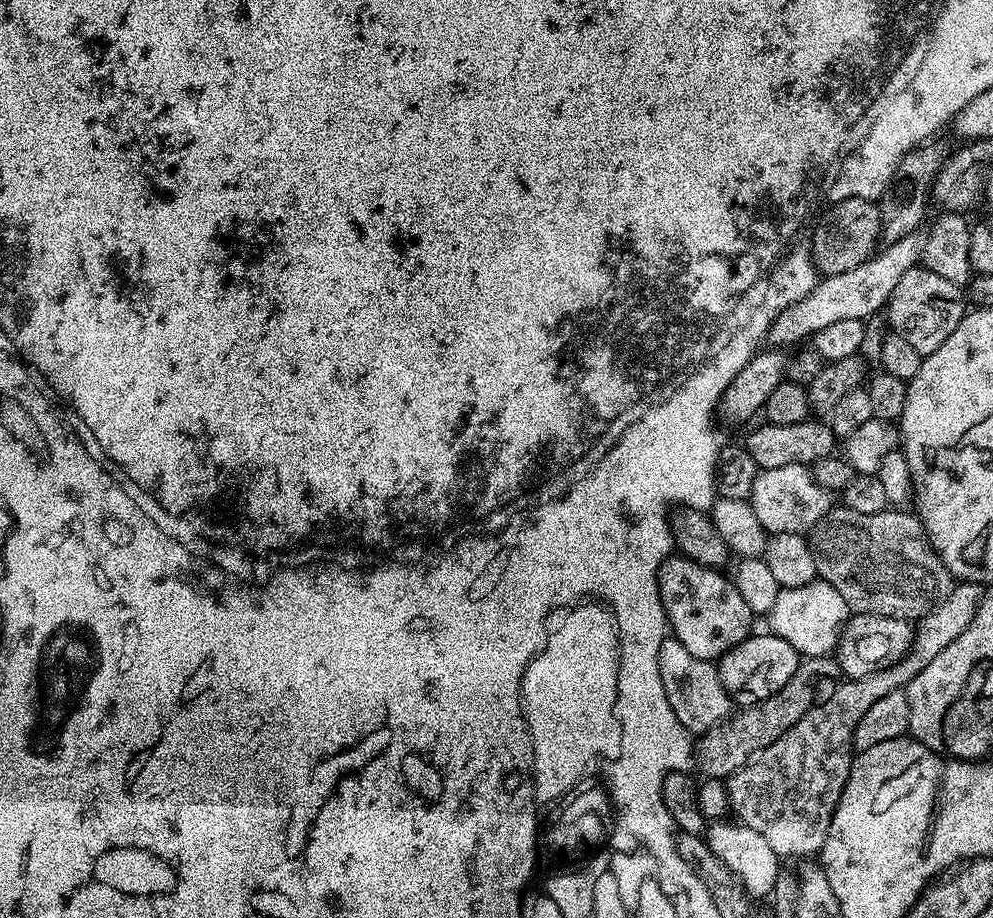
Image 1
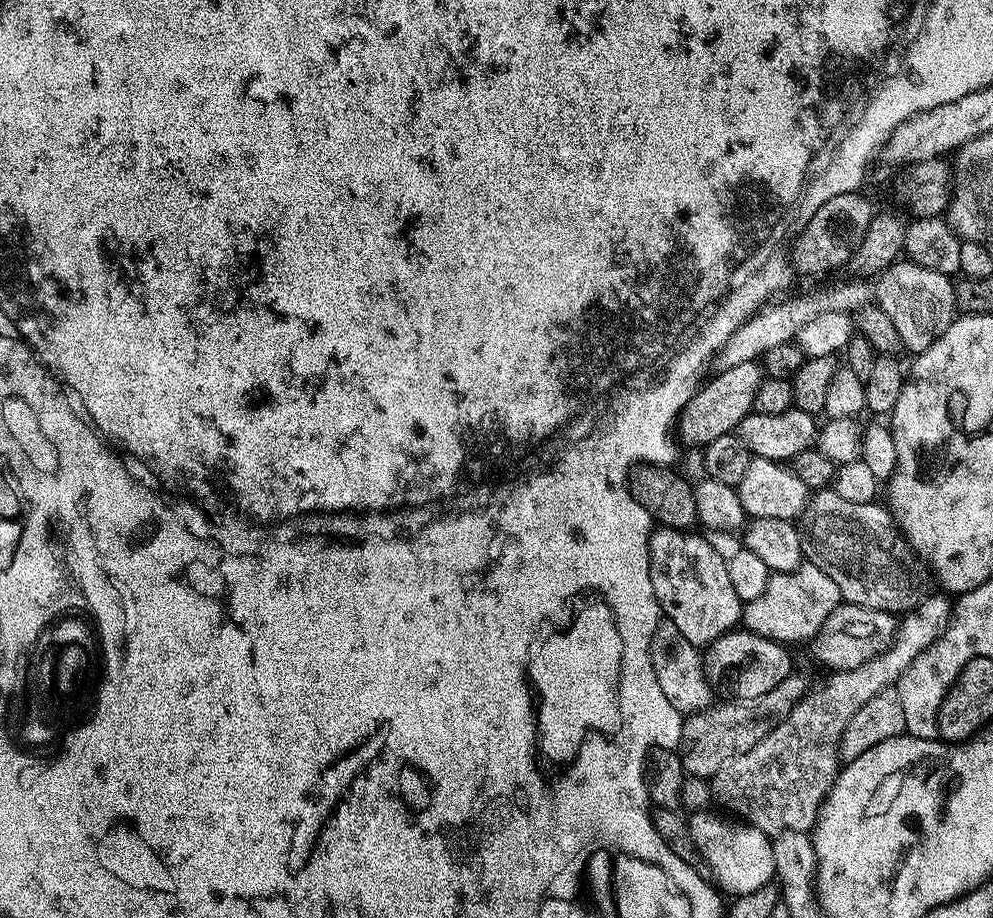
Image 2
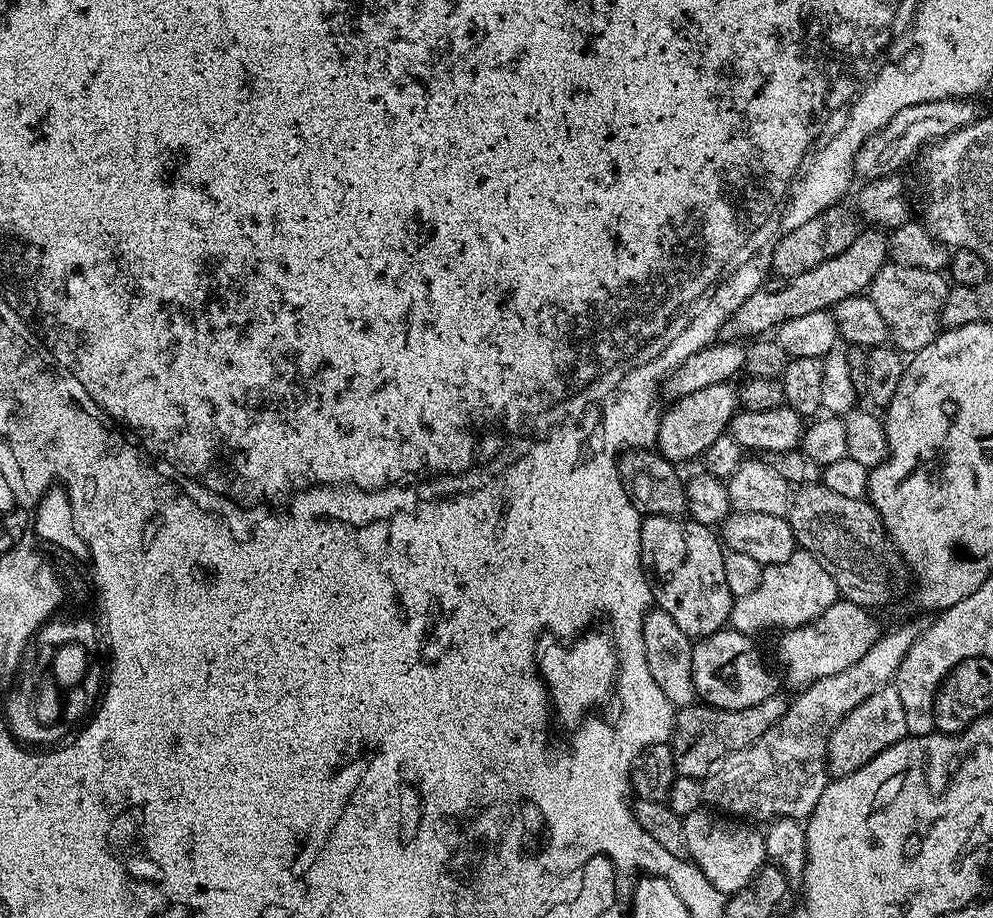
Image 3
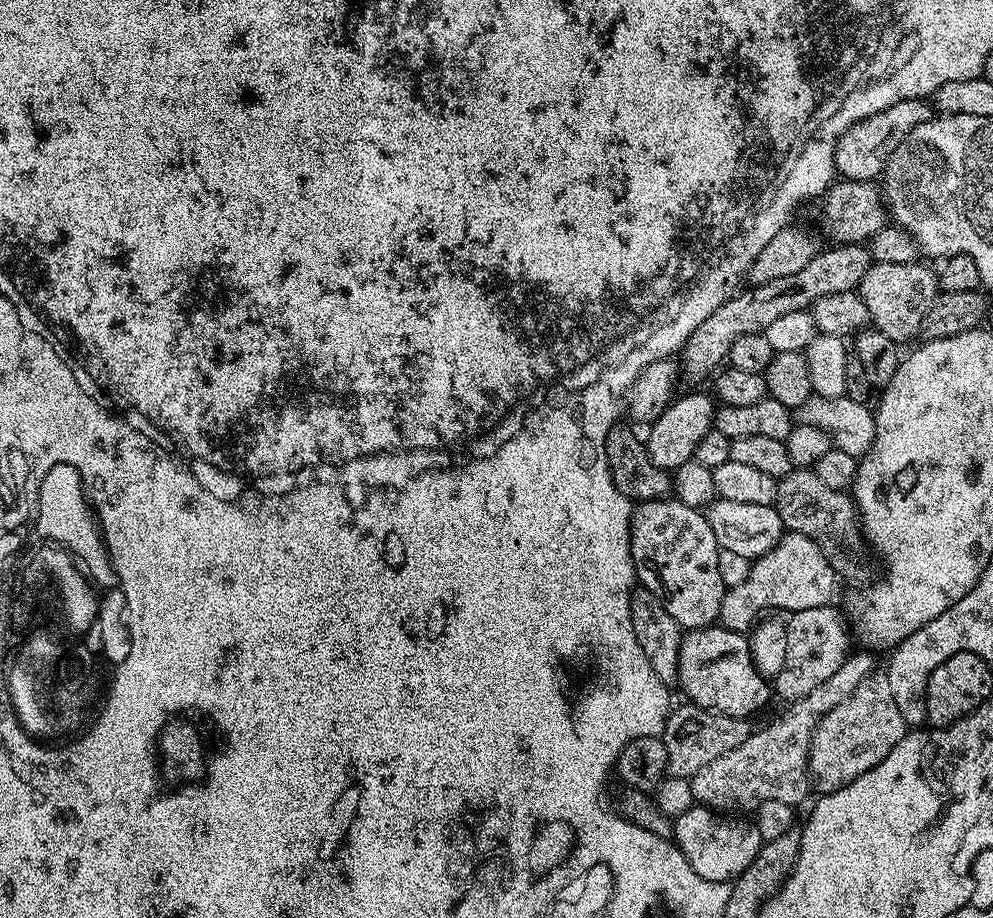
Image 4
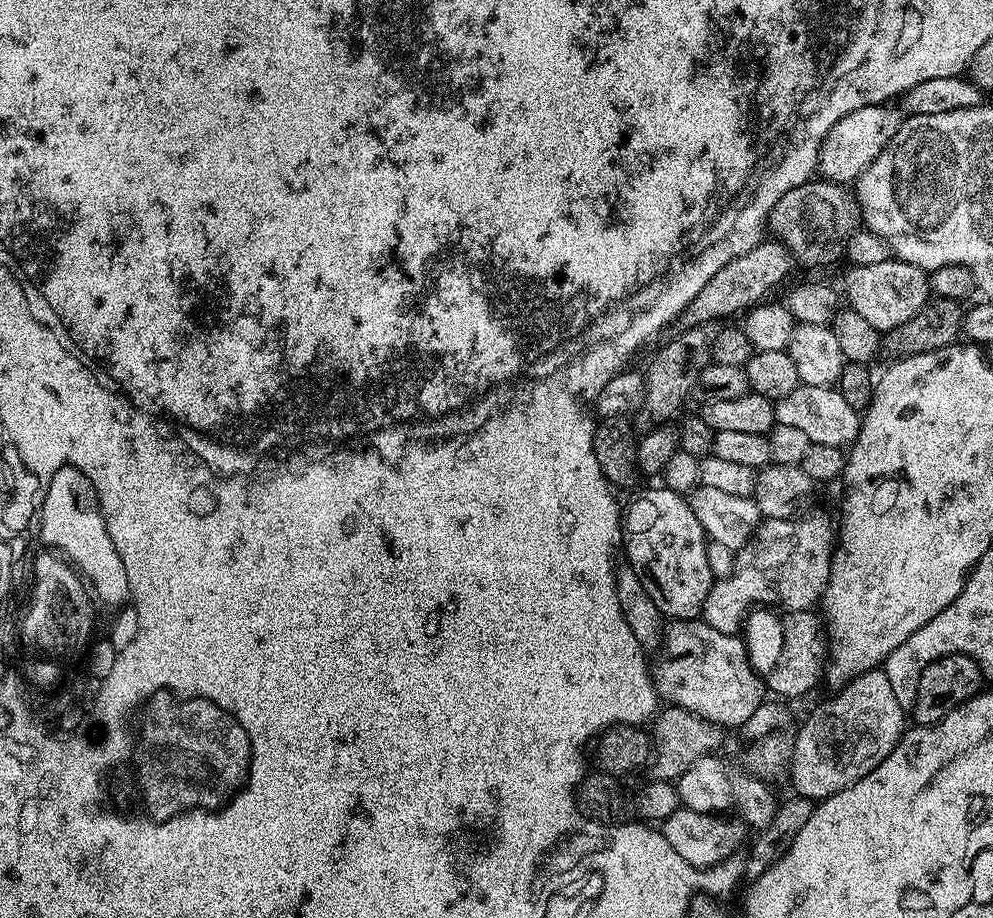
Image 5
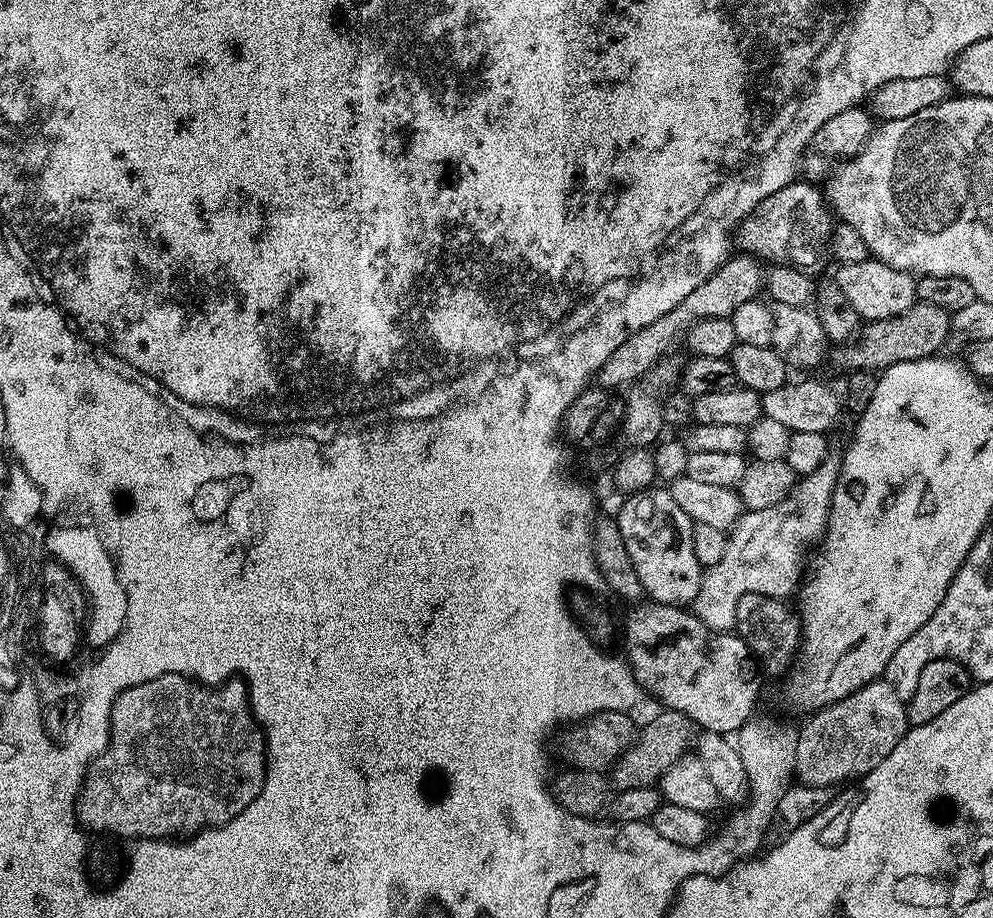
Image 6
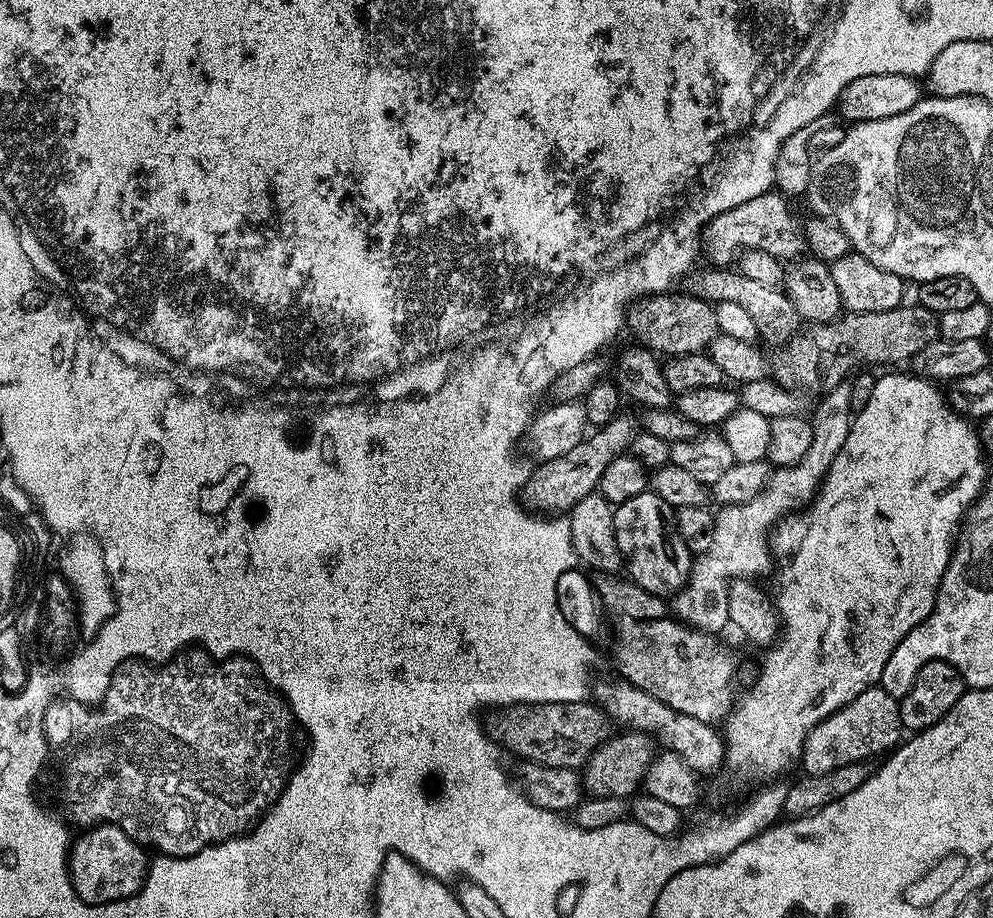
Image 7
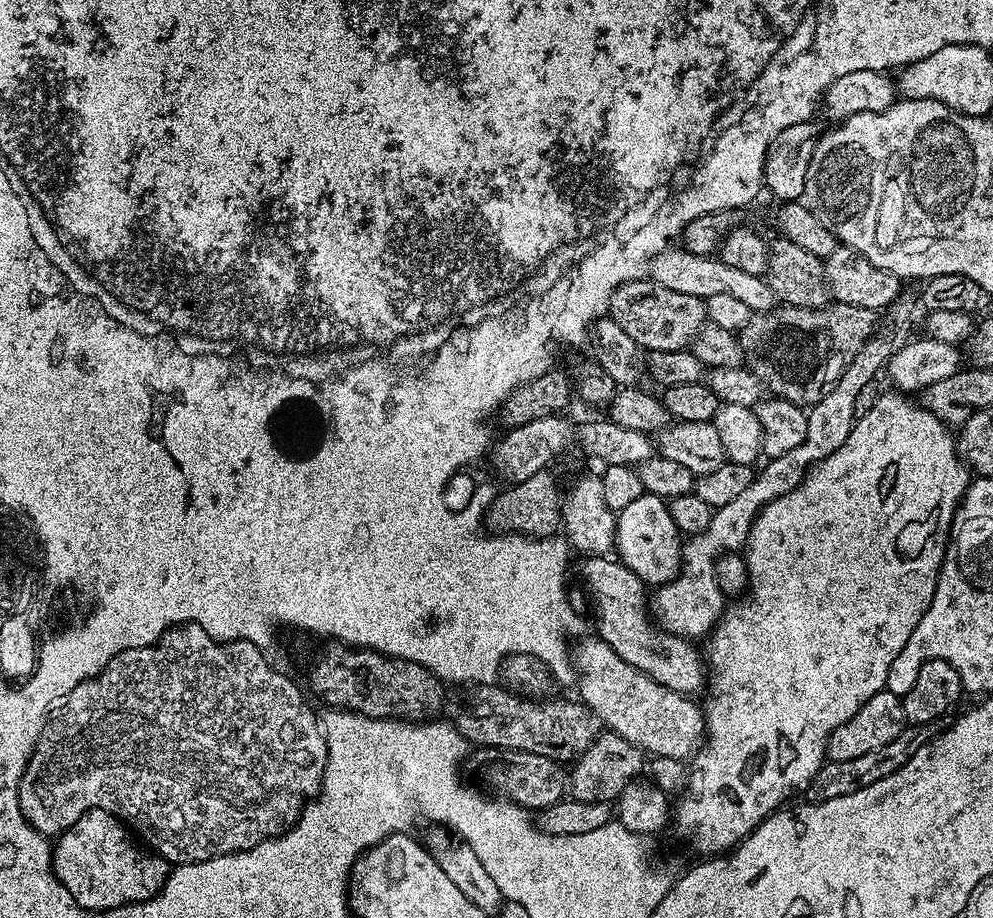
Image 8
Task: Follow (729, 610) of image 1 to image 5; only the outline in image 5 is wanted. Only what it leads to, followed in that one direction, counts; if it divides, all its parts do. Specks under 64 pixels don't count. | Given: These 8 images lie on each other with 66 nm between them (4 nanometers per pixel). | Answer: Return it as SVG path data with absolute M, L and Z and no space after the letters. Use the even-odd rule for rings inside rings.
M663 486L648 488L641 496L629 502L628 508L622 512L622 552L628 555L627 567L638 574L642 586L646 586L646 594L654 598L654 606L658 606L660 615L669 621L694 620L703 613L704 603L710 594L714 577L710 570L708 545L710 541L702 530L702 522L694 518L694 510L688 505L681 493Z

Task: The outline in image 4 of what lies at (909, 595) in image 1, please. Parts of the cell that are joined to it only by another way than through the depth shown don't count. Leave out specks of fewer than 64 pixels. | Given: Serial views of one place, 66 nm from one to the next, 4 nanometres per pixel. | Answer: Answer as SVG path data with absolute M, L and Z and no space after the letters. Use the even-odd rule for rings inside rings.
M793 467L792 472L783 476L777 483L776 503L774 507L776 513L782 518L785 529L788 532L797 532L813 540L825 552L829 560L832 561L833 568L839 570L841 573L856 572L859 570L860 555L863 554L864 548L866 552L866 541L856 501L852 499L847 491L830 490L830 486L826 486L818 479L816 471Z

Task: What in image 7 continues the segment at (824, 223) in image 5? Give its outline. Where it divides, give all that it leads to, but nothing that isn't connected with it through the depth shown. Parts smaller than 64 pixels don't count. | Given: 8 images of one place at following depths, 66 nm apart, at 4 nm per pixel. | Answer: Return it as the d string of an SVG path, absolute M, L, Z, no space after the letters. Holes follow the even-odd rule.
M773 190L763 192L758 198L750 198L750 202L742 202L742 206L734 206L734 210L718 214L704 226L703 255L709 256L711 263L716 266L731 265L746 248L766 250L766 254L781 262L803 257L806 252L804 225L801 217L796 217L788 204L791 204L789 197Z

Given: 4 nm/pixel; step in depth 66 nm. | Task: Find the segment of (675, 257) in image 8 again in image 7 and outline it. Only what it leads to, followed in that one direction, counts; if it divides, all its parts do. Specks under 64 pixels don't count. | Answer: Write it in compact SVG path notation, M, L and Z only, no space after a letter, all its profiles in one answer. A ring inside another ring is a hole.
M712 266L709 269L709 272L697 271L696 281L692 284L691 291L701 300L738 302L738 306L742 306L756 320L757 329L764 331L765 328L772 335L773 342L780 344L779 346L787 345L801 331L802 318L794 302L790 302L788 295L780 288L762 286L762 282L754 282L754 278L746 278L739 270L733 270L728 266Z

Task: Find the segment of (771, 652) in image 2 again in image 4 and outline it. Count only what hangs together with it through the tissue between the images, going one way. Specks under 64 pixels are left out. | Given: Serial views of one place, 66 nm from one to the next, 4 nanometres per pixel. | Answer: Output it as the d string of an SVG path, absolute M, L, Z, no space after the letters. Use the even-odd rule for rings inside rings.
M723 626L694 628L685 631L680 638L678 654L678 688L685 692L687 699L708 712L720 712L723 716L751 717L770 696L770 684L755 668L751 657L749 637L742 632L732 632Z

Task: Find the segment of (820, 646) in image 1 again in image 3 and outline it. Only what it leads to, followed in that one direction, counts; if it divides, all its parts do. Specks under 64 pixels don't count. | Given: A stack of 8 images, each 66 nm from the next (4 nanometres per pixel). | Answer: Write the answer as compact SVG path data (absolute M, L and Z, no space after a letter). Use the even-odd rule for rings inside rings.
M797 550L786 558L786 562L769 564L765 567L764 577L758 590L745 596L735 597L732 601L732 613L728 624L736 632L755 637L756 632L764 632L767 628L787 630L810 623L826 606L830 606L838 598L836 583L826 570L809 552Z

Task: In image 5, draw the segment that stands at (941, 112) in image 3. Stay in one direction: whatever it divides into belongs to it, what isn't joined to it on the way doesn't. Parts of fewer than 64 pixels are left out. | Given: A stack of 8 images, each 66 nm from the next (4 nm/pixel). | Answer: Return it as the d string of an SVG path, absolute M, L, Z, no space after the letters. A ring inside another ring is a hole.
M871 104L862 106L862 110L854 110L846 114L846 118L838 118L834 126L830 126L830 134L820 147L818 154L818 172L823 179L834 184L851 185L882 154L882 150L892 141L902 123L902 112L899 107L888 104Z

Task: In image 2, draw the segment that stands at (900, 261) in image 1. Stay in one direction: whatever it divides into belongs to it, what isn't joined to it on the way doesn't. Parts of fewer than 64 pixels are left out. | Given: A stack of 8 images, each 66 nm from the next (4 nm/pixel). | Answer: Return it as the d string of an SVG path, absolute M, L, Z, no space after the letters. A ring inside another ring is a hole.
M848 278L845 284L832 284L821 292L812 292L809 296L798 296L794 300L786 300L782 304L771 303L763 310L757 311L741 323L740 329L728 339L723 351L718 354L718 364L721 369L733 368L742 362L759 361L765 352L774 350L776 346L790 344L806 326L806 322L814 322L827 312L846 312L855 314L867 304L873 303L874 288L867 279Z

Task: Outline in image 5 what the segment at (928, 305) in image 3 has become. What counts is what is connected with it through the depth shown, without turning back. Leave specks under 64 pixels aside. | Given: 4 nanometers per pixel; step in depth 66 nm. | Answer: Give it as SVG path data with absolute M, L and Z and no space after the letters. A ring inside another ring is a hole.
M889 258L886 262L878 262L878 266L852 266L848 270L842 287L847 307L862 314L862 318L882 334L895 332L898 326L910 322L930 299L928 272L905 260Z

